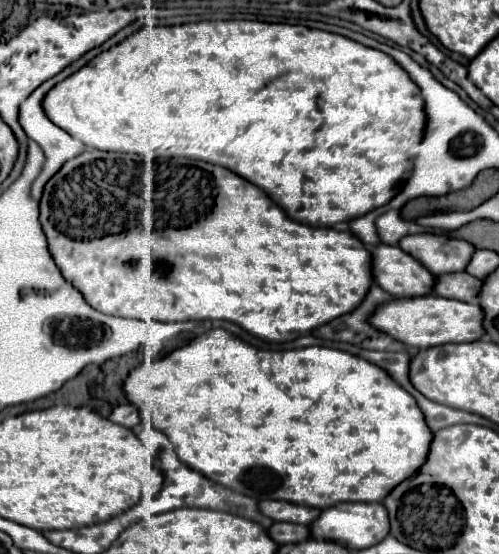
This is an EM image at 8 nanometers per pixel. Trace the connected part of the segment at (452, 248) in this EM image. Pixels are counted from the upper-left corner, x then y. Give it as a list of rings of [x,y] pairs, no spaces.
[[[408,235],[400,239],[400,249],[420,261],[432,275],[464,271],[474,247],[468,241],[448,239],[444,235]]]

